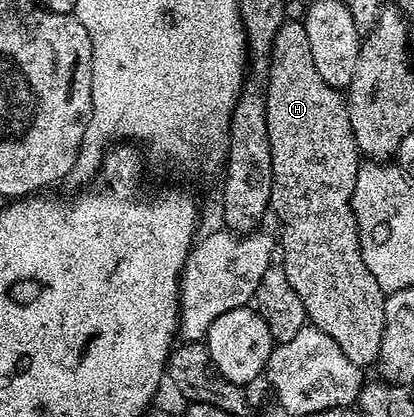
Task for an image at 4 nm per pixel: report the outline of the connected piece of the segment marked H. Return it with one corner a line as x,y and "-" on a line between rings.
286,19
271,43
265,114
267,139
271,147
269,207
272,216
277,216
280,268
284,269
291,288
303,303
308,324
331,335
351,363
358,367
372,366
383,343
383,307
387,293
379,287
375,275
367,271
367,263
363,263
359,247
357,222
353,214
359,150
355,143
355,131
351,131
346,98
325,83
316,71
307,31
300,20

